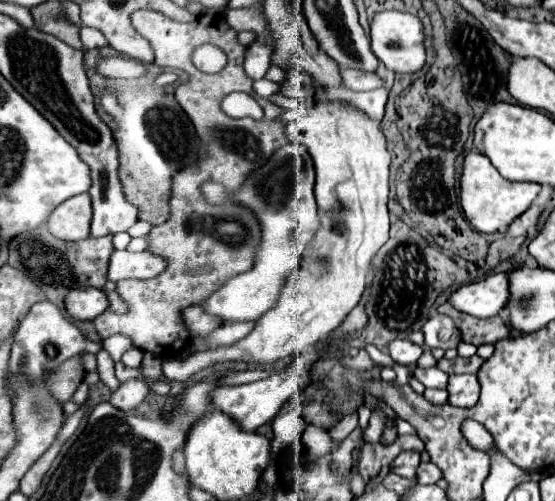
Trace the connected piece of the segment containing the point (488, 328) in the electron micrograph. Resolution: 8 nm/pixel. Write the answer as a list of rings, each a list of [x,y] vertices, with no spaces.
[[[447,302],[443,306],[439,306],[439,312],[447,314],[447,316],[451,316],[455,320],[455,326],[461,332],[461,340],[463,342],[469,342],[469,344],[475,344],[475,346],[495,344],[497,340],[509,338],[509,334],[511,334],[509,328],[507,328],[507,324],[501,320],[501,316],[479,320],[479,318],[473,318],[469,314],[457,312]]]

